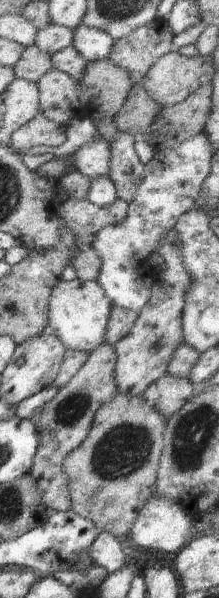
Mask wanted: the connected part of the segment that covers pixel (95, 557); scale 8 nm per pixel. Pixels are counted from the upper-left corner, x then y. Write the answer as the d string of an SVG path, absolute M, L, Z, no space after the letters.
M105 531L99 532L87 550L94 565L104 568L108 573L117 572L128 565L124 551L121 542Z

